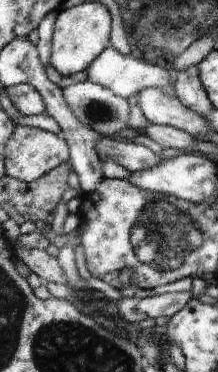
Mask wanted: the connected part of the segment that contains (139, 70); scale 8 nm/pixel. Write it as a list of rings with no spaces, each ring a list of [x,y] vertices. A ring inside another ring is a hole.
[[[109,45],[96,57],[96,60],[92,62],[91,66],[86,69],[86,76],[88,81],[100,84],[104,88],[110,88],[116,96],[120,96],[124,100],[134,97],[141,90],[154,86],[160,88],[160,90],[164,90],[168,96],[175,96],[175,86],[172,84],[172,78],[170,78],[168,70],[148,63],[148,60],[145,60],[139,55],[123,56],[112,45]]]

